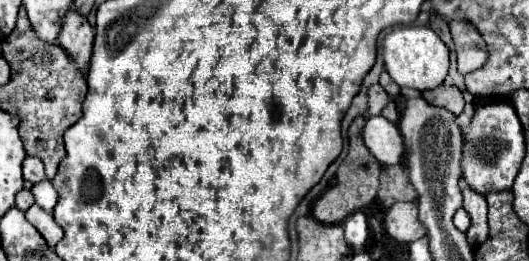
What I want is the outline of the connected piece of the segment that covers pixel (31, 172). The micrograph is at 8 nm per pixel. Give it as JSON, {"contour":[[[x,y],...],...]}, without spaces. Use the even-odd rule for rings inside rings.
{"contour":[[[26,157],[24,159],[24,179],[30,183],[40,183],[46,181],[46,173],[44,173],[44,165],[42,161],[34,159],[34,157]]]}

